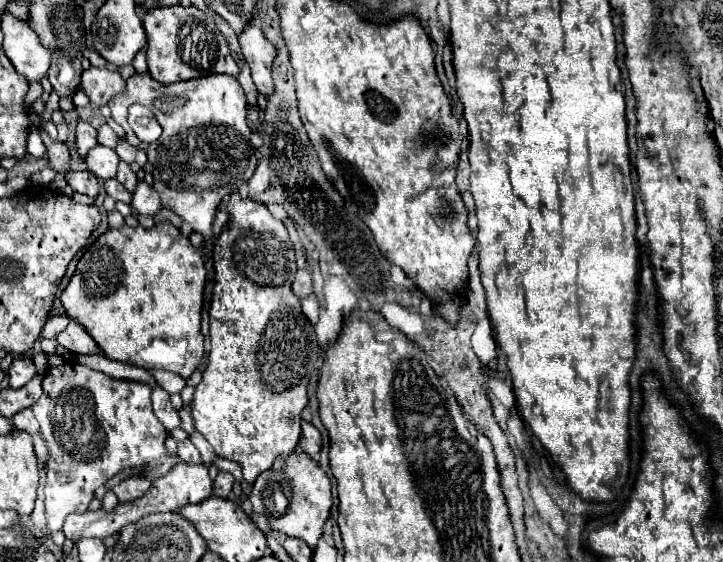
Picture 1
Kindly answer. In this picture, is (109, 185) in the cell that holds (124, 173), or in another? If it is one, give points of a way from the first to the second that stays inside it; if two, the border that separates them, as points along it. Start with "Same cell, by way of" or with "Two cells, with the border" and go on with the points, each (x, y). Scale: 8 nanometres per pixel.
Two cells, with the border (116, 179), (118, 180), (118, 182), (120, 182), (120, 184), (122, 184), (124, 188), (126, 188), (126, 190), (128, 190), (128, 192), (133, 193)

